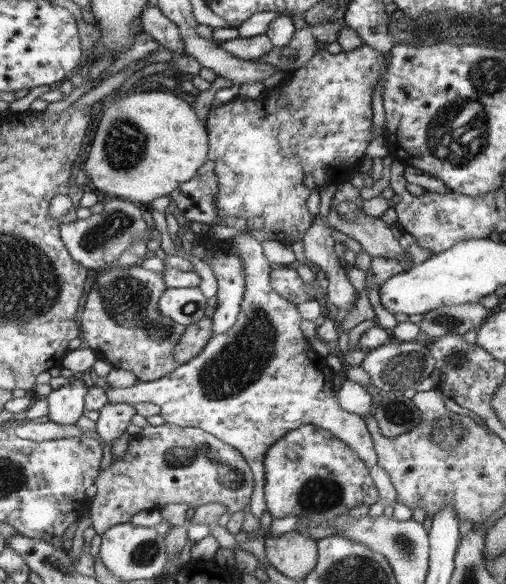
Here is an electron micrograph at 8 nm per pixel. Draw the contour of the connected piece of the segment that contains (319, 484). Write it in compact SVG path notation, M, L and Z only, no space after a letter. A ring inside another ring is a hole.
M312 425L290 431L281 438L265 455L265 502L267 511L273 519L287 515L299 515L321 525L357 505L369 505L378 501L378 491L372 483L368 467L358 457L356 450L348 447L344 441L332 436L326 430L318 430Z

